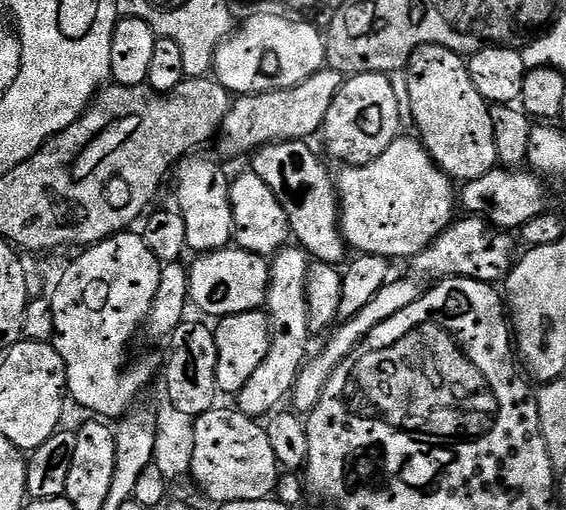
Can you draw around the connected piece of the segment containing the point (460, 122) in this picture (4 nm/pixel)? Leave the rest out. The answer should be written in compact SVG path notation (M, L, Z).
M424 45L409 57L404 71L410 91L412 124L434 163L457 183L474 181L490 173L498 164L489 114L491 105L475 91L466 58L447 47Z

